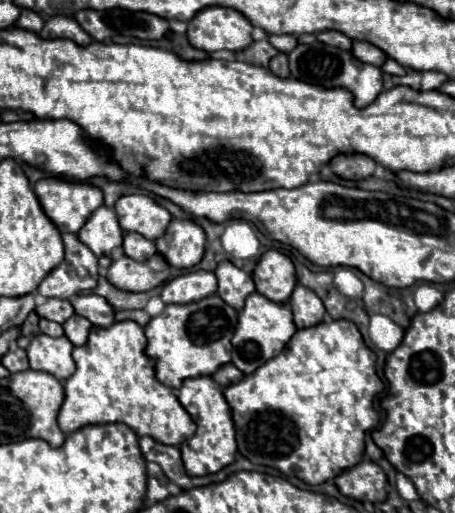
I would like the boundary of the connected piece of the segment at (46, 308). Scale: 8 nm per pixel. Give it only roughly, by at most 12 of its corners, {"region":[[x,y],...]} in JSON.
{"region":[[46,299],[36,307],[42,319],[64,323],[74,307],[64,299]]}

